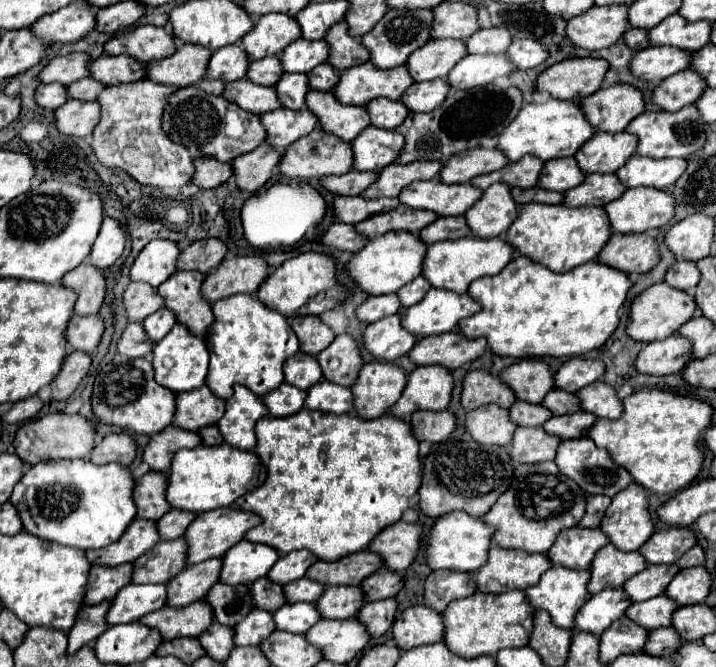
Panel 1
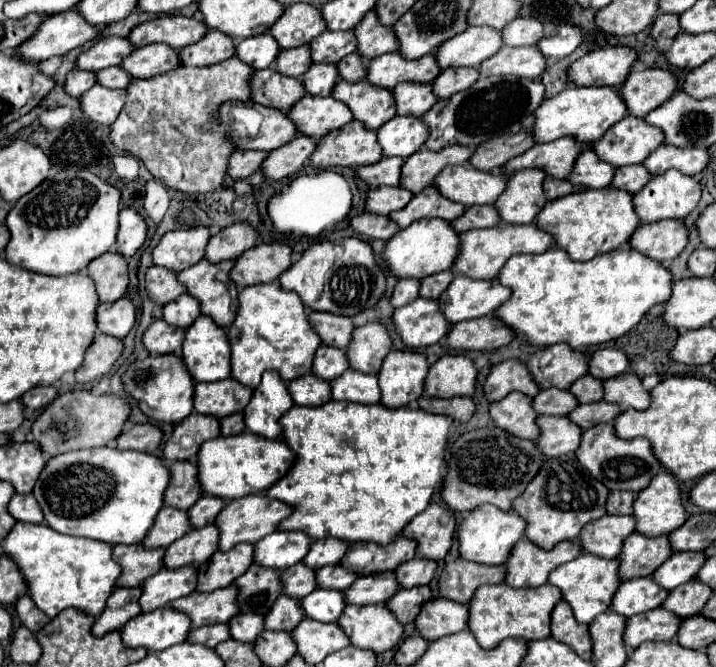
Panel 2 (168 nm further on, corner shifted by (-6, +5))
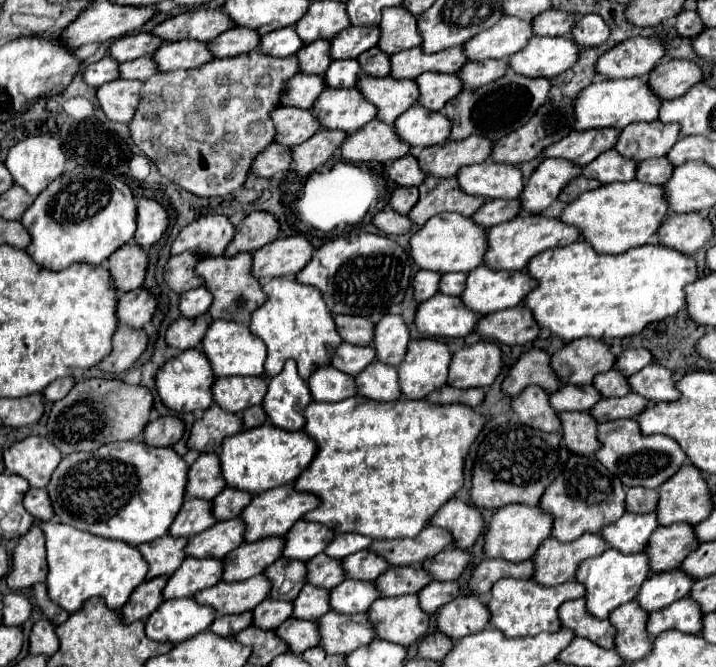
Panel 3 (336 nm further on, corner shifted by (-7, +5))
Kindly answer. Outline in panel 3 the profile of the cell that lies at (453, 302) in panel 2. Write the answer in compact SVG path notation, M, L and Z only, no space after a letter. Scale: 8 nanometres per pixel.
M479 266L469 272L465 292L461 294L467 308L479 314L491 314L497 310L513 308L523 302L523 298L537 286L535 278L523 272L489 270Z

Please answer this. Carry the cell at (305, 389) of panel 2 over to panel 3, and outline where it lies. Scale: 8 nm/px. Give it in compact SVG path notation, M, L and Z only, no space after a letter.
M325 366L317 370L307 380L307 384L313 400L317 402L339 402L357 394L355 378L341 370L335 370L333 366Z

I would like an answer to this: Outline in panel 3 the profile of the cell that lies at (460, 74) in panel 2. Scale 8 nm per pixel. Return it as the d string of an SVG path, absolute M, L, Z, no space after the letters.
M507 58L501 60L481 60L481 62L467 62L465 68L457 74L465 88L477 88L485 86L497 78L501 78L509 70Z

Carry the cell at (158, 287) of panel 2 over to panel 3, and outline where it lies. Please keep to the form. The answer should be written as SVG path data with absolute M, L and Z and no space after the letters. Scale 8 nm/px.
M181 252L171 256L171 260L165 266L165 282L171 290L177 294L183 294L187 290L203 286L201 276L195 272L195 266L199 262L199 256L193 252Z

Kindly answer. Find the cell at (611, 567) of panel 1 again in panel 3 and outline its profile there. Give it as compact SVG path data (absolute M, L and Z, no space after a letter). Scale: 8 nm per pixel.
M681 522L673 526L659 526L651 536L651 544L645 550L651 558L653 572L665 572L679 568L681 562L699 546L693 538L693 524Z

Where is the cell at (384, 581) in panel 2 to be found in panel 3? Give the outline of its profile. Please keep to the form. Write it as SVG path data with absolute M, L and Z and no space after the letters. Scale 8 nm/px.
M391 566L385 574L377 578L377 588L383 596L403 596L417 594L425 588L433 578L421 566Z

